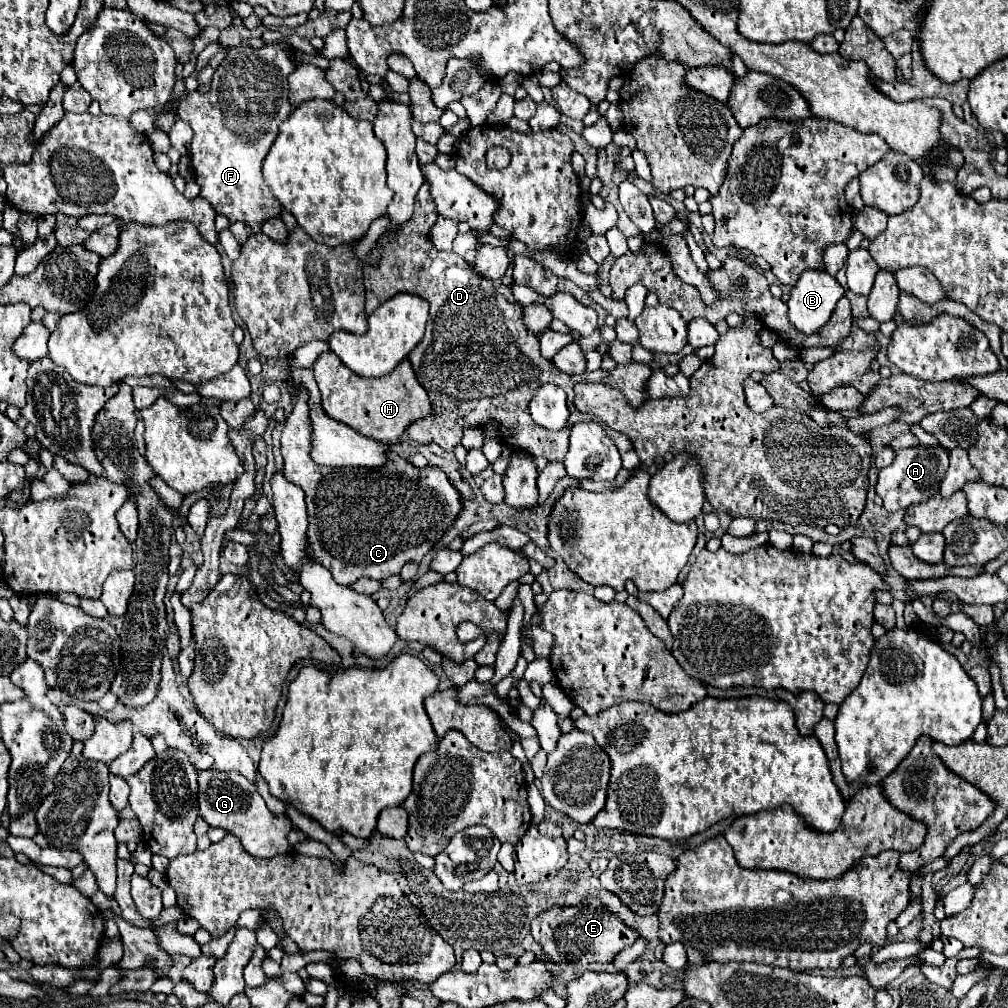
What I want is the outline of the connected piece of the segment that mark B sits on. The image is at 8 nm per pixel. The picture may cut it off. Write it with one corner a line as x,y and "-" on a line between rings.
806,269
790,293
788,317
798,331
816,333
844,295
846,289
826,269

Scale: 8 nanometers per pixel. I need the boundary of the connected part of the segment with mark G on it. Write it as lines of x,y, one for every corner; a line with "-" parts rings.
200,771
200,817
204,817
210,827
224,827
234,833
244,849
256,857
274,857
288,851
286,835
292,831
292,821
286,815
276,817
258,795
254,783
236,771

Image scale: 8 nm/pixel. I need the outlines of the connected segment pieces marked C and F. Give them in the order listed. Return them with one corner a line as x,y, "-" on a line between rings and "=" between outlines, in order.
300,387
294,409
282,429
282,471
290,483
306,493
312,555
330,569
340,585
352,585
360,577
382,581
400,573
406,561
420,563
464,509
460,491
438,467
414,467
388,449
388,461
376,469
324,469
314,463
310,451
308,391
=
286,41
264,45
260,49
248,45
232,47
226,53
220,67
216,69
210,91
188,93
178,105
178,117
184,123
188,123
194,131
190,145
190,161
196,183
200,185
200,195
212,203
216,213
228,217
230,223
236,221
248,223
252,227
252,233
260,231
264,219
276,217
280,213
280,201
274,197
272,189
266,185
262,177
262,161
278,135
278,125
292,111
292,105
288,101
288,81
286,81
286,77
296,69
292,53
294,49

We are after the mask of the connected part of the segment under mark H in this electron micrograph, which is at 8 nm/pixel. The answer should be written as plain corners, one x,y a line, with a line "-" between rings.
326,351
316,359
312,371
318,389
322,393
324,411
332,419
342,421
360,435
376,439
380,443
388,443
388,445
396,443
410,423
428,417
428,413
432,411
428,393
416,381
414,369
408,359
404,359
392,373
382,375
380,379
376,377
368,379
350,371
334,351

